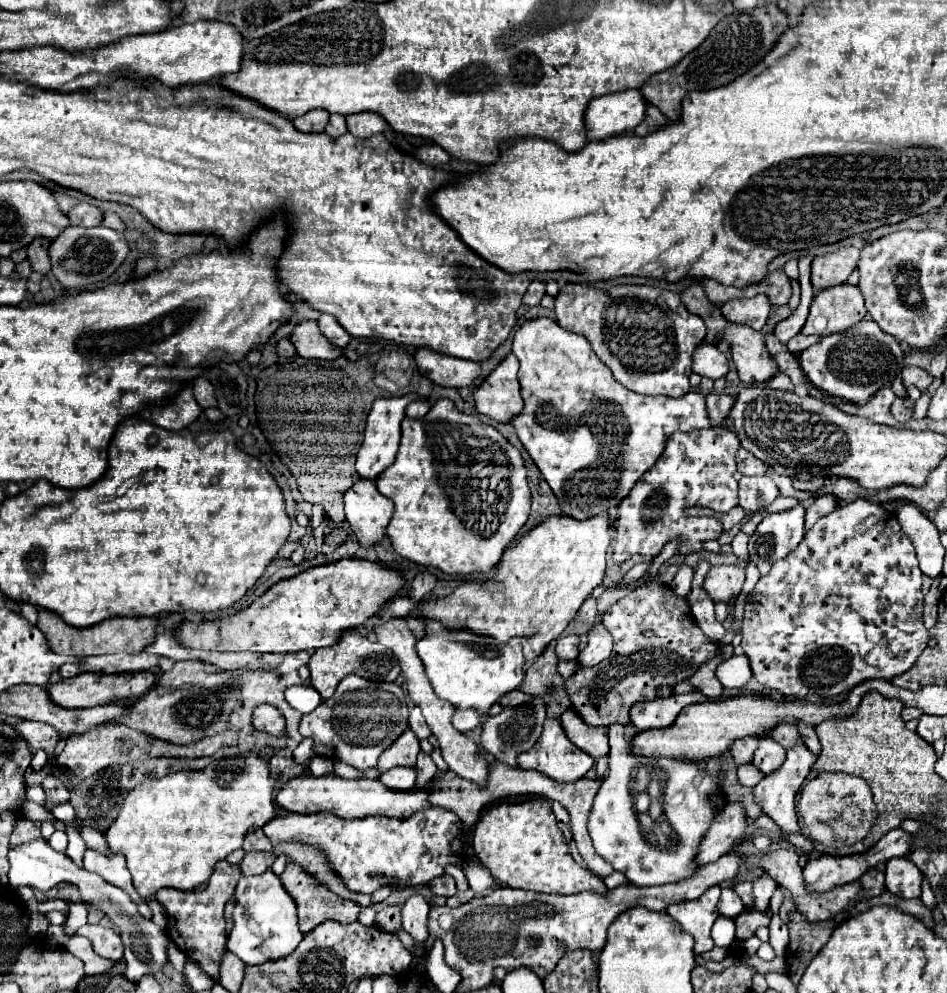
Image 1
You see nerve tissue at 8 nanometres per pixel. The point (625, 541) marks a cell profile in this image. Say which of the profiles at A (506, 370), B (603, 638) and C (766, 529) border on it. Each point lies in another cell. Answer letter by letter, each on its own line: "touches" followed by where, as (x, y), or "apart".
A: apart
B: apart
C: apart

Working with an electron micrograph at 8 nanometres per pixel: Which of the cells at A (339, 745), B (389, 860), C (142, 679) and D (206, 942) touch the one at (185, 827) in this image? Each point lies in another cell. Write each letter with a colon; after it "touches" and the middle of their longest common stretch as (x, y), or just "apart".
A: apart
B: touches (269, 820)
C: apart
D: touches (174, 888)

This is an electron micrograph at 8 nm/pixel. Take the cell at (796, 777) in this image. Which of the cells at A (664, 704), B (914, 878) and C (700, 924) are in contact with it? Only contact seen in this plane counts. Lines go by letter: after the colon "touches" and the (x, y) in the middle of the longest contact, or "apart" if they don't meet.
A: apart
B: apart
C: apart

